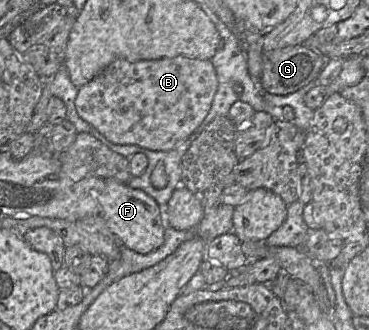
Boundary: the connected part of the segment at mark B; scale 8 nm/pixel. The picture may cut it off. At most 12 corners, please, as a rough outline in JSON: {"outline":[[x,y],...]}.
{"outline":[[186,55],[117,59],[78,88],[112,143],[168,151],[200,126],[217,75]]}

